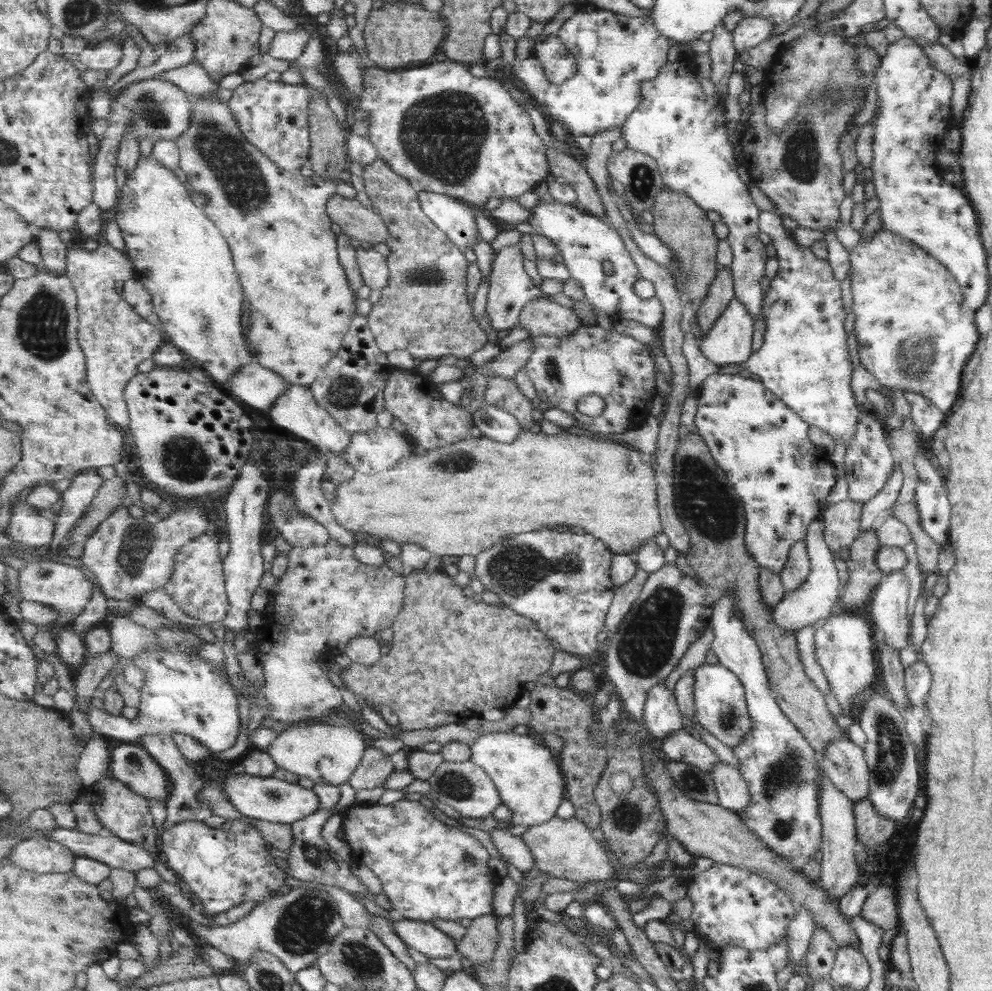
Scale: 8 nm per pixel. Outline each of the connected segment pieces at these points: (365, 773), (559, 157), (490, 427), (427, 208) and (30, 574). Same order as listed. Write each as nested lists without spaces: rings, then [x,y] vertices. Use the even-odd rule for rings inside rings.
[[[369,747],[355,771],[355,778],[351,778],[351,786],[355,790],[383,787],[389,776],[396,771],[393,758],[383,750]]]
[[[549,148],[548,161],[553,176],[562,176],[577,192],[578,203],[582,210],[605,218],[607,206],[599,195],[599,188],[594,178],[591,178],[585,164],[580,163],[571,155],[557,152]]]
[[[483,402],[473,413],[476,427],[485,437],[512,443],[522,433],[521,423],[506,410]]]
[[[422,191],[418,193],[418,196],[427,217],[431,218],[431,221],[440,230],[443,230],[443,233],[447,234],[447,238],[455,243],[462,251],[465,248],[473,248],[473,246],[479,243],[481,238],[479,230],[477,230],[477,222],[475,222],[475,217],[477,216],[477,212],[479,212],[477,209],[445,194]]]
[[[35,561],[26,562],[20,569],[19,590],[24,600],[54,606],[61,616],[77,618],[90,604],[94,586],[78,567],[52,561]]]

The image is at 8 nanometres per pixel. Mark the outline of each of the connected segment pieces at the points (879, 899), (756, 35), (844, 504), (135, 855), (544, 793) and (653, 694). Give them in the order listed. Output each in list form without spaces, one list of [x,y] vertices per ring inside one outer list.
[[[889,886],[875,888],[873,894],[867,896],[860,910],[867,922],[890,931],[898,924],[897,906],[895,906],[895,892]]]
[[[743,16],[731,31],[735,52],[745,52],[767,39],[774,26],[775,23],[762,16]]]
[[[851,499],[829,505],[819,516],[822,535],[830,553],[841,560],[848,554],[849,545],[859,534],[862,504]]]
[[[55,828],[46,837],[70,847],[78,857],[87,857],[108,864],[111,868],[124,868],[136,873],[153,868],[153,850],[145,850],[132,842],[123,840],[108,831],[101,834],[85,834],[76,829]]]
[[[495,732],[481,736],[473,744],[472,750],[473,756],[470,761],[477,762],[494,779],[505,806],[513,812],[513,825],[526,825],[531,828],[550,822],[555,818],[559,804],[567,798],[566,777],[562,773],[558,753],[553,752],[545,744],[539,744],[531,736],[521,736],[521,734],[514,734],[512,732]]]
[[[665,683],[651,688],[643,716],[650,736],[656,744],[667,740],[667,736],[671,736],[671,734],[675,734],[676,730],[683,728],[677,696],[673,689],[670,689]]]

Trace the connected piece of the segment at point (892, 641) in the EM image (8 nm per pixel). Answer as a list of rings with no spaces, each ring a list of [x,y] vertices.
[[[902,569],[883,576],[883,578],[874,587],[873,598],[869,602],[870,618],[875,626],[875,633],[881,630],[878,637],[886,645],[893,647],[898,654],[899,650],[910,644],[909,642],[909,623],[907,621],[907,588],[909,583]]]

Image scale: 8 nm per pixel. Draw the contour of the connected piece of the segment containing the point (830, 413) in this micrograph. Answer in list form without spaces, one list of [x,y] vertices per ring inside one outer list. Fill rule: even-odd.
[[[760,212],[758,230],[771,240],[770,253],[777,260],[777,272],[770,280],[769,289],[763,293],[763,345],[751,353],[748,360],[739,364],[723,365],[719,372],[733,374],[745,369],[755,374],[759,382],[787,405],[808,426],[814,426],[839,441],[845,448],[850,443],[857,421],[863,416],[850,389],[852,366],[847,354],[847,338],[841,307],[840,283],[835,280],[827,260],[816,258],[809,247],[797,245],[793,232],[785,230],[781,219],[772,212]]]

